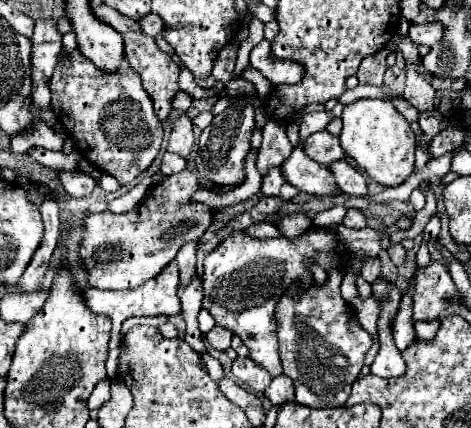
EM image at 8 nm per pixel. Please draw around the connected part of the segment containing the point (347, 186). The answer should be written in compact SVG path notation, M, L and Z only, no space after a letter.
M336 160L336 164L330 164L330 172L334 174L336 186L350 196L364 196L368 192L364 176L352 168L346 160Z

